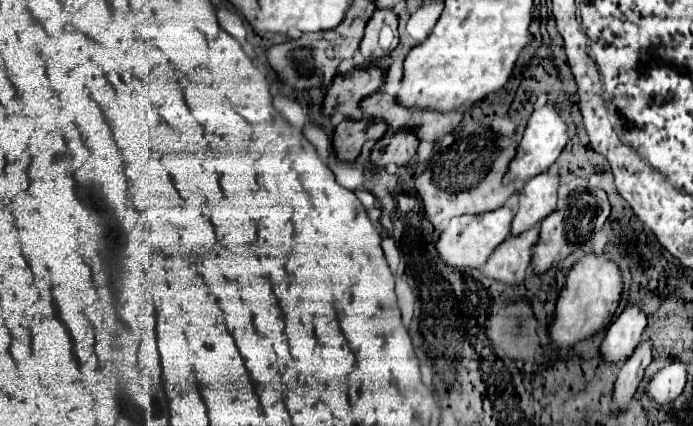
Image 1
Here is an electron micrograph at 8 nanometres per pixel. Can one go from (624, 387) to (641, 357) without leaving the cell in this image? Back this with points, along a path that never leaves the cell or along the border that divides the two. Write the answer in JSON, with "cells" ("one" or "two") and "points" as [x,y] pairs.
{"cells":"one","points":[[636,358]]}

